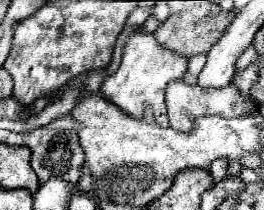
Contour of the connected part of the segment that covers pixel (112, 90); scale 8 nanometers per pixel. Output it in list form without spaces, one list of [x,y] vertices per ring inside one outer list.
[[[137,30],[127,38],[125,48],[123,48],[123,62],[121,62],[119,70],[101,84],[101,92],[107,100],[117,104],[125,112],[131,112],[135,118],[137,116],[143,118],[145,108],[151,106],[155,122],[159,126],[169,126],[169,120],[165,116],[167,114],[165,90],[167,90],[169,82],[185,78],[187,62],[189,60],[185,56],[179,56],[179,54],[171,52],[169,48],[165,48],[163,44],[159,44],[153,34]]]

